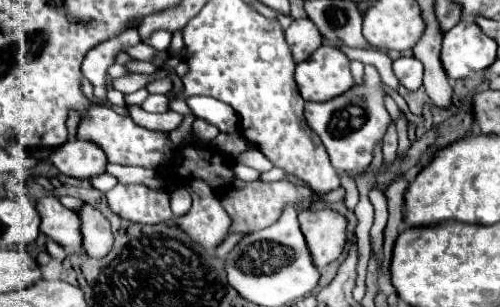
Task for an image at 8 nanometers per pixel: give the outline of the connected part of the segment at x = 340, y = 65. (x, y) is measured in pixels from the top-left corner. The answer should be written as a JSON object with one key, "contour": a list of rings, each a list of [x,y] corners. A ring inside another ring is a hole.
{"contour":[[[322,45],[320,49],[316,49],[316,53],[312,53],[310,59],[296,65],[296,83],[300,95],[306,101],[330,101],[332,97],[338,97],[340,93],[346,93],[348,89],[352,89],[352,85],[356,85],[350,73],[350,59],[342,51],[328,45]]]}

